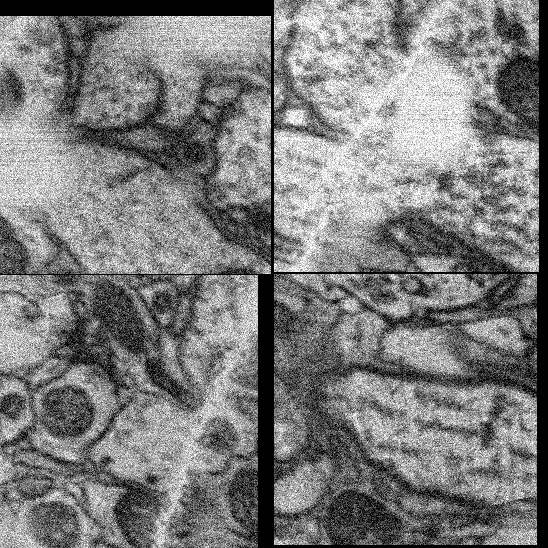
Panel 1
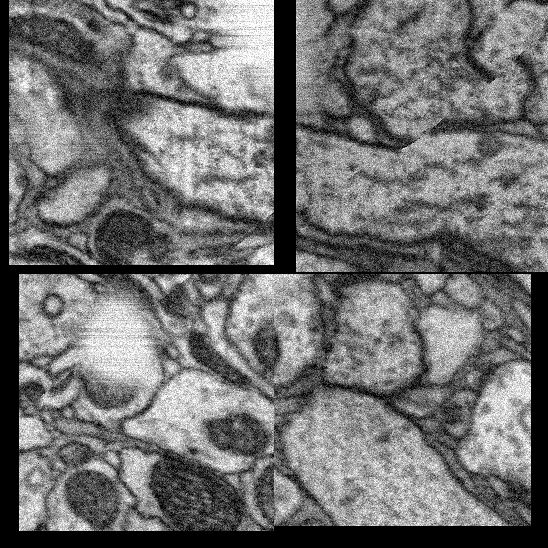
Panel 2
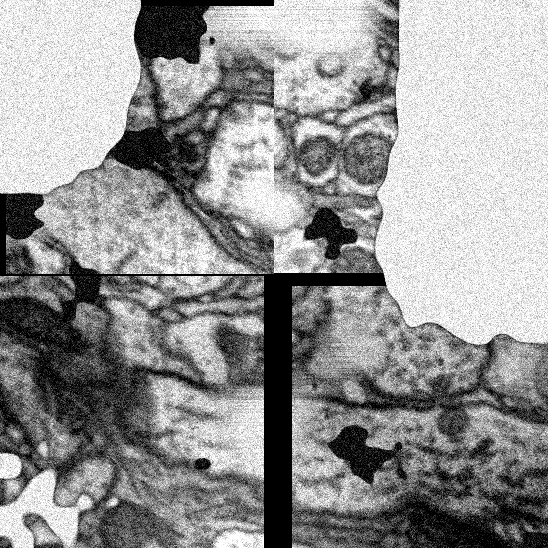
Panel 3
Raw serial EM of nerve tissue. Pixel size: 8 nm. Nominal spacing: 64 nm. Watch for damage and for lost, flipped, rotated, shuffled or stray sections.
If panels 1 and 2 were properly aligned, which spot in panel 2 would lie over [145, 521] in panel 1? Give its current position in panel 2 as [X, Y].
[181, 493]

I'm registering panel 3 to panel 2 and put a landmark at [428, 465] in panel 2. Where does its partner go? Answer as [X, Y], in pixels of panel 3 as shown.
[190, 229]

